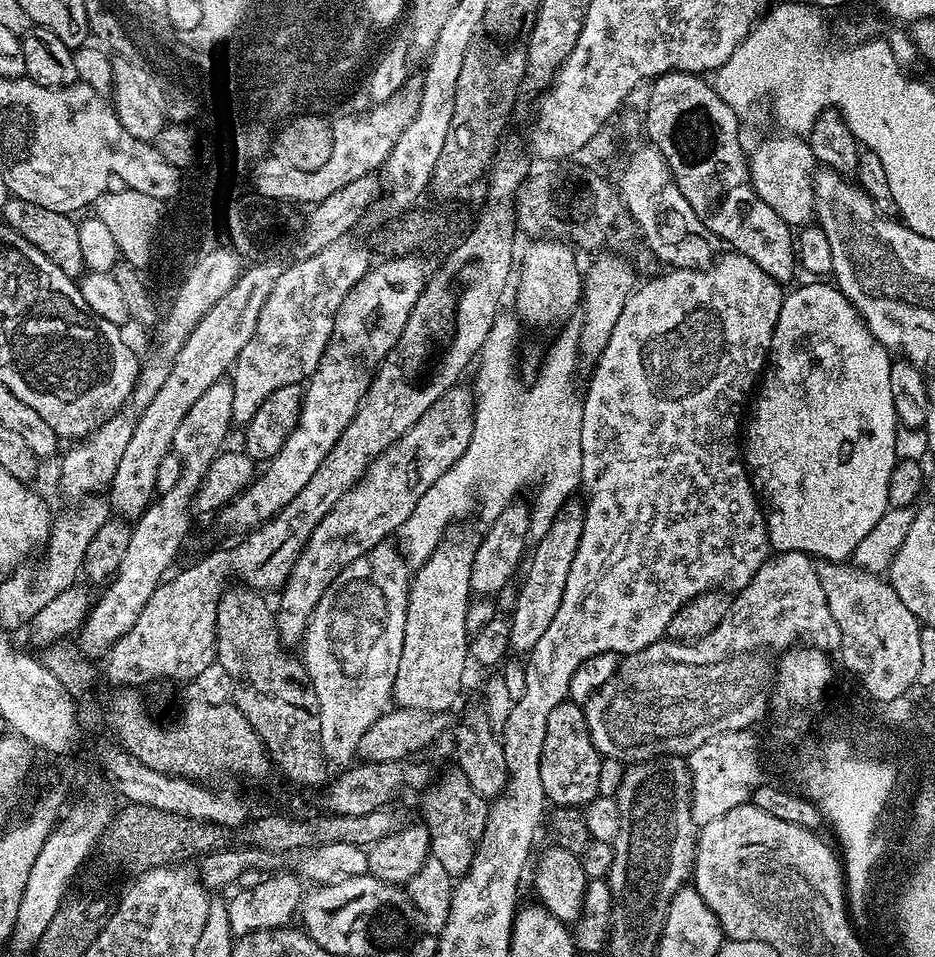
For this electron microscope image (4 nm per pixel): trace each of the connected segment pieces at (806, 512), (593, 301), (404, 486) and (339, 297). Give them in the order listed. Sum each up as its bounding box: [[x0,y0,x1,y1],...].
[[742,282,898,562],[577,252,636,360],[275,386,476,646],[230,233,371,425]]

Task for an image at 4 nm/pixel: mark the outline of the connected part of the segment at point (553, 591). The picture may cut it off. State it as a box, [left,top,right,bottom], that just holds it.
[508,500,584,656]

